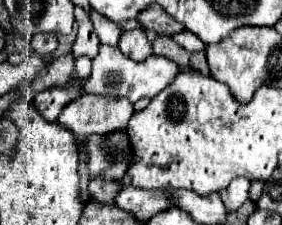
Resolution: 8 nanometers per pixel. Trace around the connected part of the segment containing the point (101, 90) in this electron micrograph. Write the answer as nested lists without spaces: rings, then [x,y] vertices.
[[[102,45],[98,57],[92,61],[92,75],[84,83],[84,91],[100,97],[124,97],[130,103],[136,103],[142,97],[148,97],[148,99],[156,97],[162,89],[166,89],[166,85],[170,85],[170,81],[174,81],[178,71],[180,71],[178,63],[166,57],[152,55],[146,61],[132,61],[130,57],[122,55],[118,47]]]

